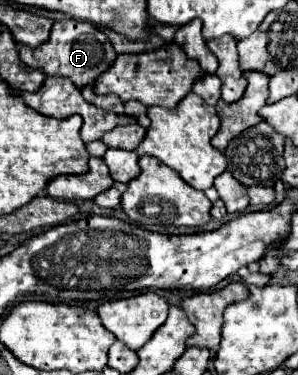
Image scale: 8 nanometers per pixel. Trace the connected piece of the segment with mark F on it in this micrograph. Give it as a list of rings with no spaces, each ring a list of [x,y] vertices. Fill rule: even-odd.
[[[65,19],[65,21],[55,23],[49,39],[41,47],[19,49],[19,59],[27,67],[35,67],[49,77],[51,75],[63,75],[79,87],[93,83],[103,71],[107,71],[107,67],[111,67],[115,57],[117,57],[117,53],[111,45],[109,37],[101,29],[97,29],[91,23],[83,25],[83,21],[75,21],[75,19]]]

